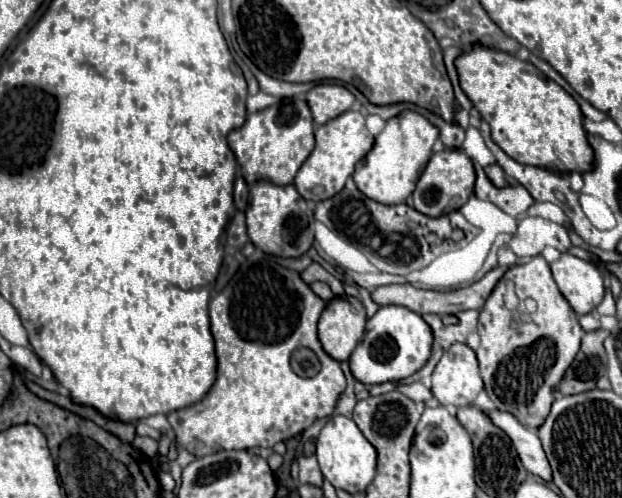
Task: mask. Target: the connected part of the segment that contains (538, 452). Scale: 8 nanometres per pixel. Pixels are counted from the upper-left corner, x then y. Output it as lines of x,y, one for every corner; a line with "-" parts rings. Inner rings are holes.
485,410
487,416
491,416
491,422
499,426
513,442
523,466
531,472
541,476
543,480
551,482
551,466
543,452
541,440
535,430
523,426
511,412
499,412
499,410

